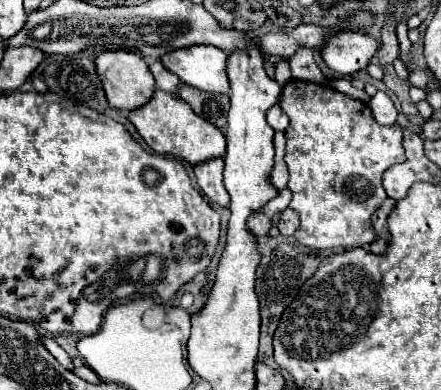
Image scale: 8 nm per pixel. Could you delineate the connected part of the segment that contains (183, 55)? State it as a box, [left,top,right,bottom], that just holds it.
[162,46,230,94]

